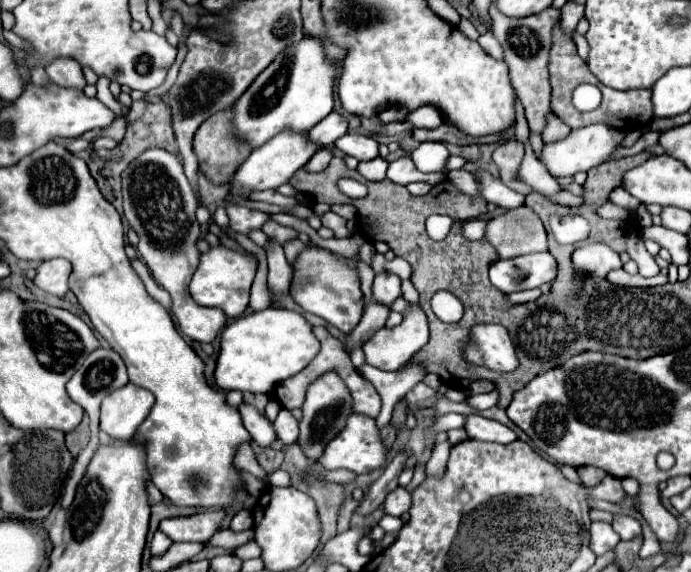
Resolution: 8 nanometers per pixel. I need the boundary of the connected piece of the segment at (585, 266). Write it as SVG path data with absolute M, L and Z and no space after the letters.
M588 244L576 248L572 254L572 262L582 272L582 276L592 278L606 278L610 270L622 268L620 256L606 244Z

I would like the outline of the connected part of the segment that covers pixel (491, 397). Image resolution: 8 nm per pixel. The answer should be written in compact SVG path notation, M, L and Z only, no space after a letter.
M496 390L494 392L490 392L490 394L478 394L478 396L468 396L464 402L468 404L468 406L474 406L476 410L486 410L486 408L490 408L490 406L494 406L496 404Z

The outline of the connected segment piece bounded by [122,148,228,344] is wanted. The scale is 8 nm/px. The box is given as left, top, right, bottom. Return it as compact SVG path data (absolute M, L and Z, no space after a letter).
M148 150L128 164L122 172L122 196L124 196L124 216L132 230L140 236L138 256L150 268L154 280L164 286L172 296L174 318L184 336L196 342L214 342L228 322L228 316L216 308L204 308L190 300L188 282L198 266L200 252L196 250L196 240L200 238L200 224L194 216L198 200L184 176L182 164L176 154L166 150Z

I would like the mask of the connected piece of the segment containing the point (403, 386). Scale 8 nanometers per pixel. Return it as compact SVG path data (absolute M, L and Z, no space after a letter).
M364 364L364 366L358 368L358 372L374 384L374 388L378 390L378 394L382 398L382 410L376 418L378 428L388 424L388 418L394 410L394 404L400 398L404 398L406 392L410 392L412 386L422 382L424 376L426 376L424 364L410 364L408 368L398 370L398 372L384 372L384 370L378 370L378 368Z

